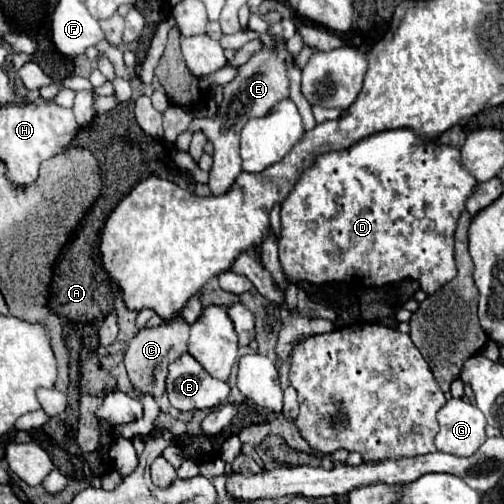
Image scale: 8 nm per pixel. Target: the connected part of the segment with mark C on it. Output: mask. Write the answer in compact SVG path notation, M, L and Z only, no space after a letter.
M183 317L163 321L157 327L143 327L131 339L129 349L125 353L125 367L127 367L127 373L129 373L133 387L137 389L137 395L141 395L141 393L161 395L165 391L167 367L171 361L175 361L183 353L187 353L187 339L189 339L189 323Z

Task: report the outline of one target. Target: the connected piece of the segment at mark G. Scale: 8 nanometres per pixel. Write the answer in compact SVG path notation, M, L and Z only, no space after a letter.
M451 397L437 413L439 433L435 437L435 447L441 453L451 453L455 457L471 457L485 437L485 417L467 399Z

